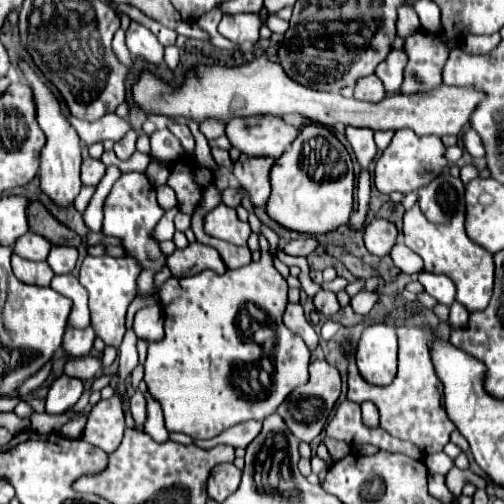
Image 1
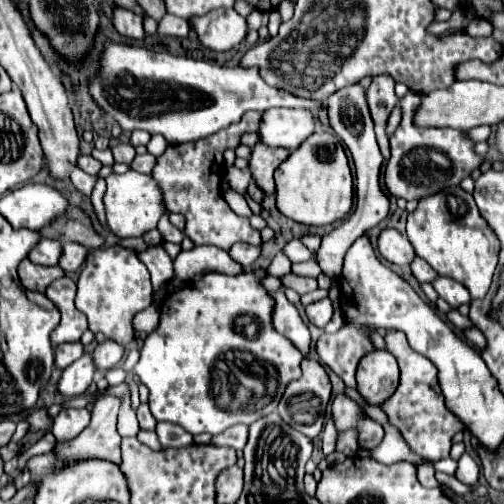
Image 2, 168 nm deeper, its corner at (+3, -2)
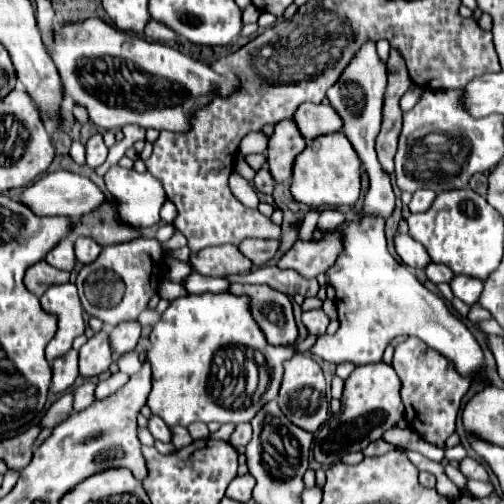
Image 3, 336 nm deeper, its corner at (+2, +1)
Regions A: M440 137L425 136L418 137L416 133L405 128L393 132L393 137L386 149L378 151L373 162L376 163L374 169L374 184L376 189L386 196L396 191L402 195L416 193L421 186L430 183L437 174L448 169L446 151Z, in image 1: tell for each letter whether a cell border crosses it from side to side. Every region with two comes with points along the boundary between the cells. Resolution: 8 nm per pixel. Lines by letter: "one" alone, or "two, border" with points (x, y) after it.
A: one

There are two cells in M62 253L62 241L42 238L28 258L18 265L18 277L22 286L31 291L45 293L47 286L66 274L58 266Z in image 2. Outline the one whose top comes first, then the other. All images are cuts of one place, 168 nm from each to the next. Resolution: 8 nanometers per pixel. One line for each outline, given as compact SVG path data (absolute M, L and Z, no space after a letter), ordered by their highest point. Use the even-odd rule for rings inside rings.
M42 238L41 242L31 250L28 259L38 265L58 266L62 253L62 241Z
M28 258L18 267L18 277L22 286L38 293L45 293L47 286L54 283L56 279L63 278L66 274L62 267L38 265L32 263Z

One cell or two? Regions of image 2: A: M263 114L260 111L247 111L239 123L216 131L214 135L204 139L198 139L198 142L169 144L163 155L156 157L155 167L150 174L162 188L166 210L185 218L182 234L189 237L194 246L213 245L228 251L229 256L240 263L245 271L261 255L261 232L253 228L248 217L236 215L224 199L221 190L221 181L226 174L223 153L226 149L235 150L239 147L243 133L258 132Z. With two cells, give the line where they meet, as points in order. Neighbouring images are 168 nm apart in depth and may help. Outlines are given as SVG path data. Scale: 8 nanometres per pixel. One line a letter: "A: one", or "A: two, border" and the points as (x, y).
A: two, border (259, 246), (239, 241), (227, 250)

